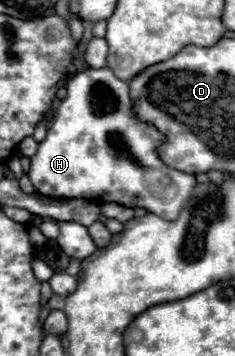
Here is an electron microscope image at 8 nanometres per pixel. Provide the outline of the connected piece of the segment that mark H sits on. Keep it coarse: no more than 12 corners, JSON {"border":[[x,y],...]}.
{"border":[[109,67],[67,81],[27,175],[39,195],[177,219],[163,165]]}

